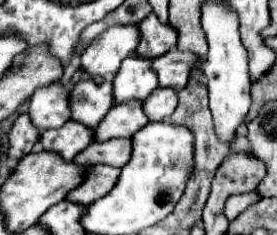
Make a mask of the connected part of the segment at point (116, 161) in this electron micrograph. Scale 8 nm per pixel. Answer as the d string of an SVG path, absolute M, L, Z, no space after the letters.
M111 139L105 143L93 141L87 149L77 153L73 163L91 167L91 165L111 165L111 167L123 167L125 161L129 161L131 145L129 139Z

